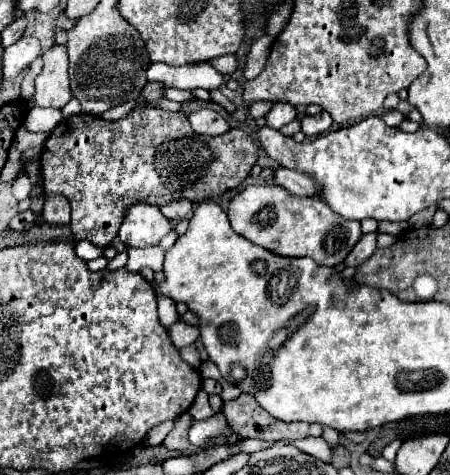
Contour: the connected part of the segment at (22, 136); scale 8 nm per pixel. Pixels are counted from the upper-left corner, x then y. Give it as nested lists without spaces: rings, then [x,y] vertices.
[[[24,125],[16,131],[16,149],[26,151],[30,147],[42,147],[48,133],[30,133],[24,129]]]

